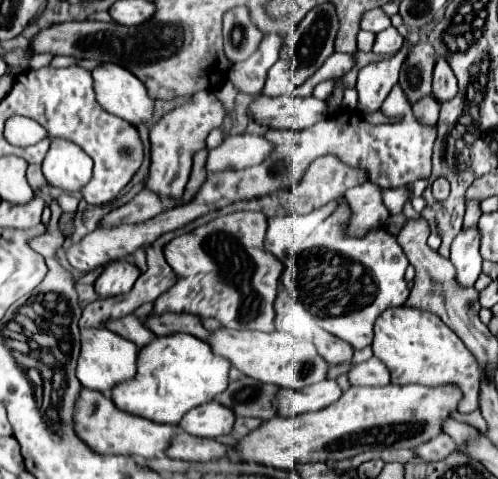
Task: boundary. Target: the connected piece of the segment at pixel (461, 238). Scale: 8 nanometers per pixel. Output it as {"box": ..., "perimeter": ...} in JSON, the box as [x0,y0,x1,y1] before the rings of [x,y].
{"box":[451,230,481,288],"perimeter":[[[461,230],[451,244],[451,262],[455,264],[459,286],[471,288],[481,274],[481,254],[479,254],[479,230]]]}

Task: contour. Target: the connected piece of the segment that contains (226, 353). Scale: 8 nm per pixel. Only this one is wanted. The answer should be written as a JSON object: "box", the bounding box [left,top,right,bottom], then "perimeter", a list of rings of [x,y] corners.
{"box":[209,328,329,390],"perimeter":[[[219,328],[217,332],[213,332],[209,346],[213,348],[215,354],[227,358],[231,366],[239,368],[245,376],[251,376],[265,384],[277,384],[291,390],[303,390],[305,386],[327,380],[329,364],[323,362],[315,346],[303,340],[297,340],[285,332],[265,334],[265,332],[251,332],[251,330]]]}

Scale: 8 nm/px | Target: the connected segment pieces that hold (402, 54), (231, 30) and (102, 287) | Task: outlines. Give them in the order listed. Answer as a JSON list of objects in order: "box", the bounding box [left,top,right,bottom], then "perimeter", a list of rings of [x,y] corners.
[{"box":[357,44,411,114],"perimeter":[[[405,44],[403,50],[399,50],[393,58],[381,60],[383,64],[367,64],[359,70],[357,76],[357,110],[361,114],[373,114],[381,108],[383,100],[391,92],[391,88],[397,84],[399,70],[409,54],[411,44]]]},{"box":[223,6,263,62],"perimeter":[[[237,6],[225,12],[223,16],[223,38],[225,38],[225,56],[231,62],[247,60],[263,38],[261,30],[251,22],[249,8]]]},{"box":[95,262,141,298],"perimeter":[[[111,262],[105,266],[101,276],[95,282],[95,292],[99,298],[109,298],[109,296],[119,296],[127,294],[135,280],[139,278],[141,270],[135,264],[129,262]]]}]

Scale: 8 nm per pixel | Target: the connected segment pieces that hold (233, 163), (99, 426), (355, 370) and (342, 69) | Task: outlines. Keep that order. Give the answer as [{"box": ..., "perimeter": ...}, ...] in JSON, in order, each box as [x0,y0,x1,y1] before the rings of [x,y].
[{"box":[207,134,275,170],"perimeter":[[[235,134],[227,136],[221,146],[209,150],[207,158],[207,170],[241,170],[247,166],[257,166],[259,162],[265,162],[267,156],[275,150],[271,142],[267,142],[265,136],[257,134]]]},{"box":[75,390,179,460],"perimeter":[[[81,390],[79,402],[77,402],[77,414],[75,414],[75,430],[77,436],[87,442],[95,452],[99,454],[129,454],[143,460],[153,460],[165,454],[165,450],[171,446],[171,440],[179,426],[169,424],[157,424],[147,418],[123,412],[115,408],[113,400],[103,396],[95,390]]]},{"box":[349,358,389,386],"perimeter":[[[371,358],[361,364],[353,364],[349,372],[349,382],[353,386],[387,386],[389,370],[379,358]]]},{"box":[299,54,353,96],"perimeter":[[[333,54],[325,60],[325,64],[303,84],[299,86],[299,96],[311,96],[311,90],[315,88],[315,84],[323,82],[323,80],[329,80],[329,78],[337,78],[337,76],[343,76],[345,72],[349,72],[353,66],[353,56],[349,54]]]}]

